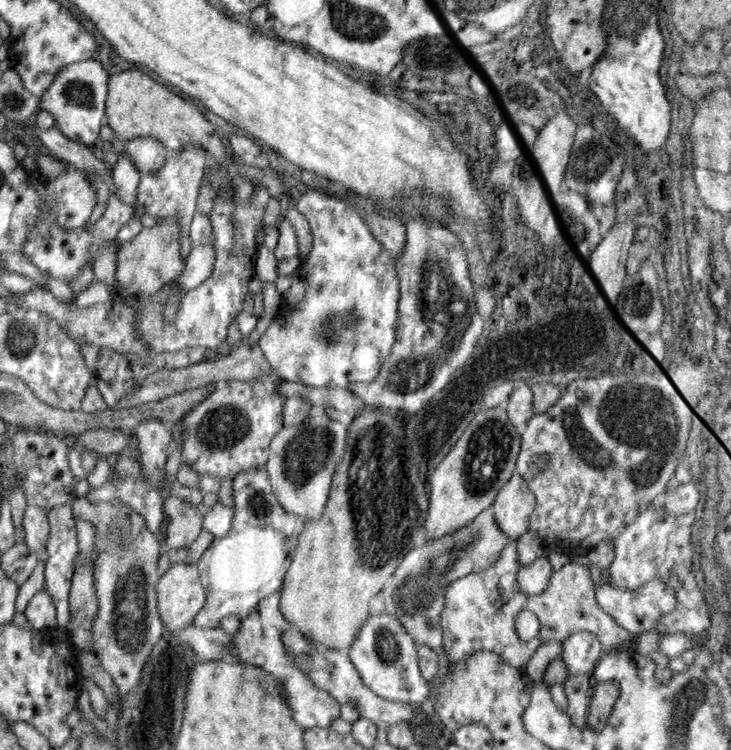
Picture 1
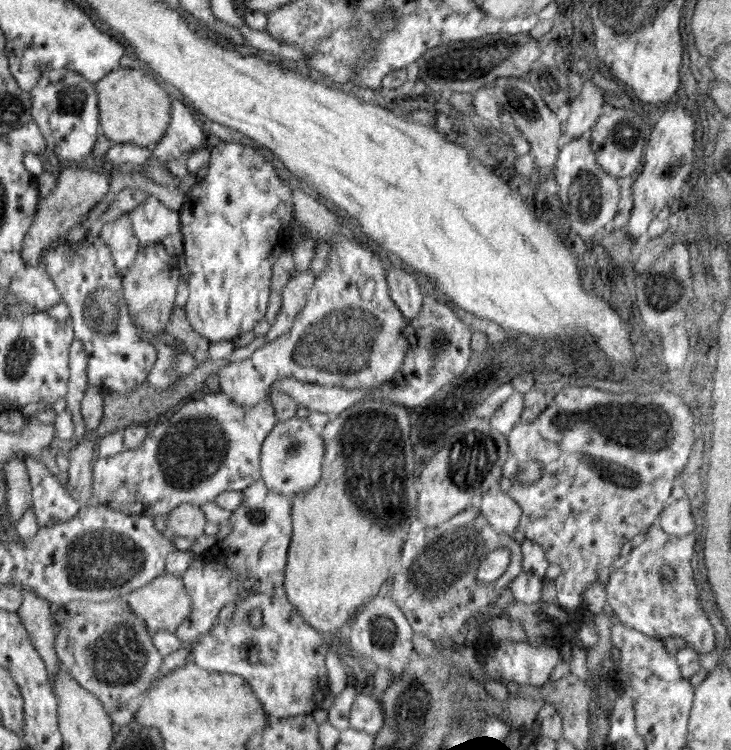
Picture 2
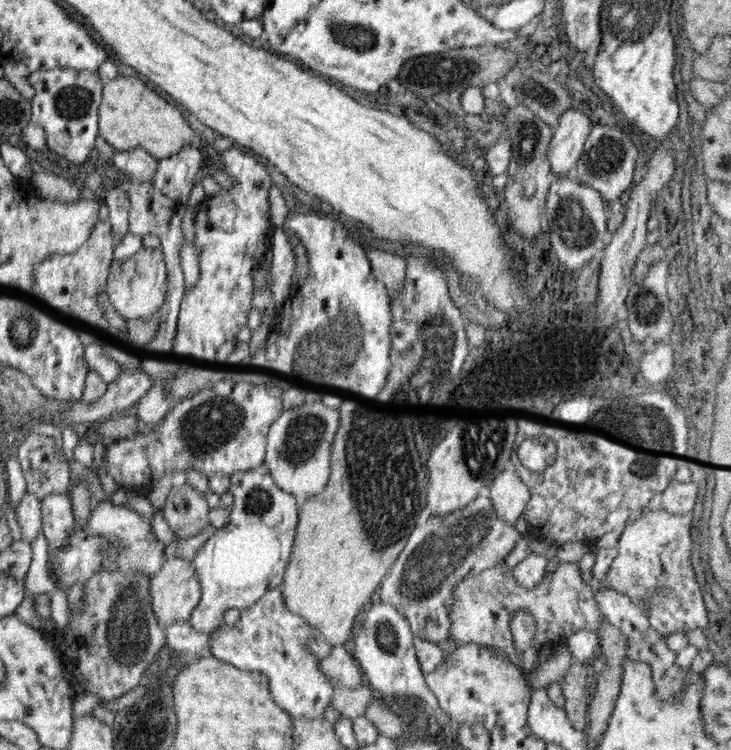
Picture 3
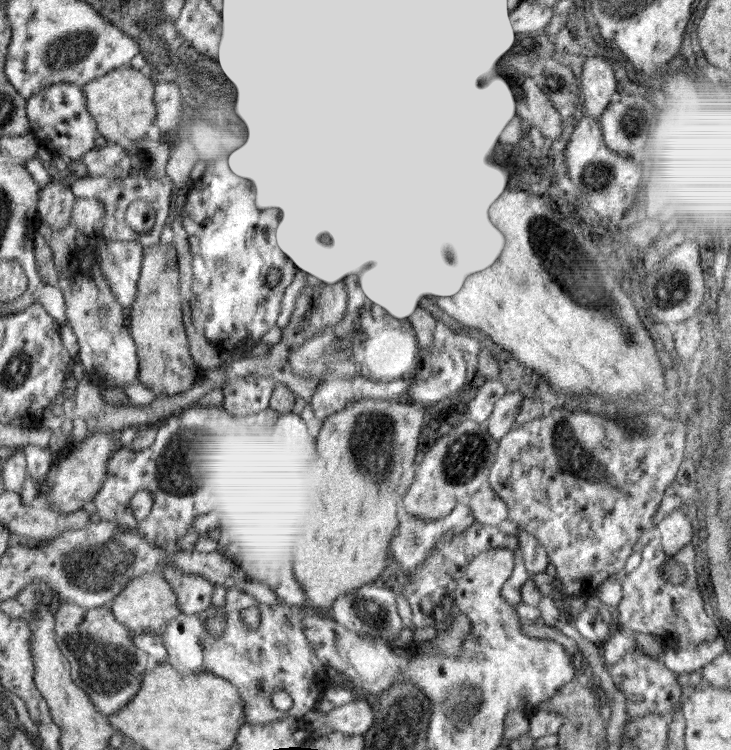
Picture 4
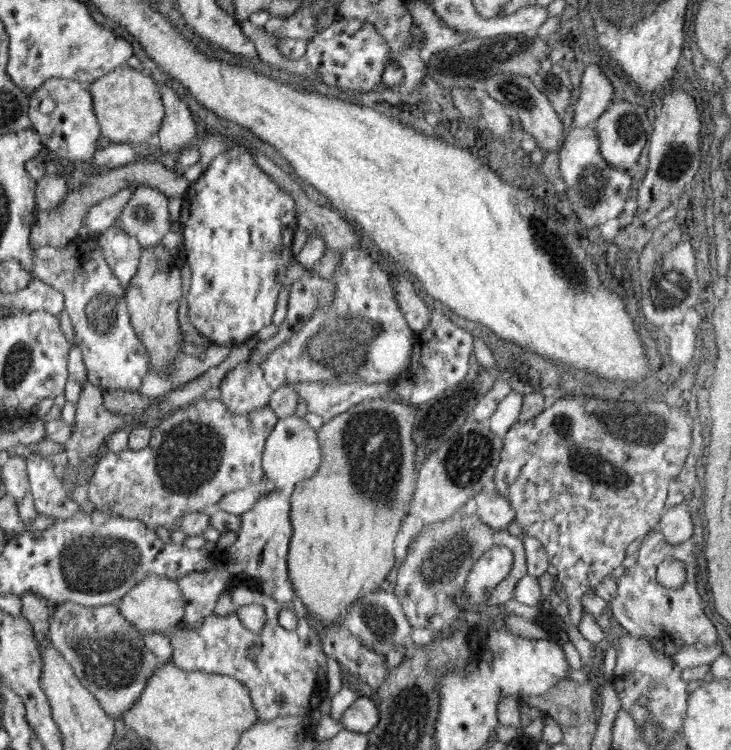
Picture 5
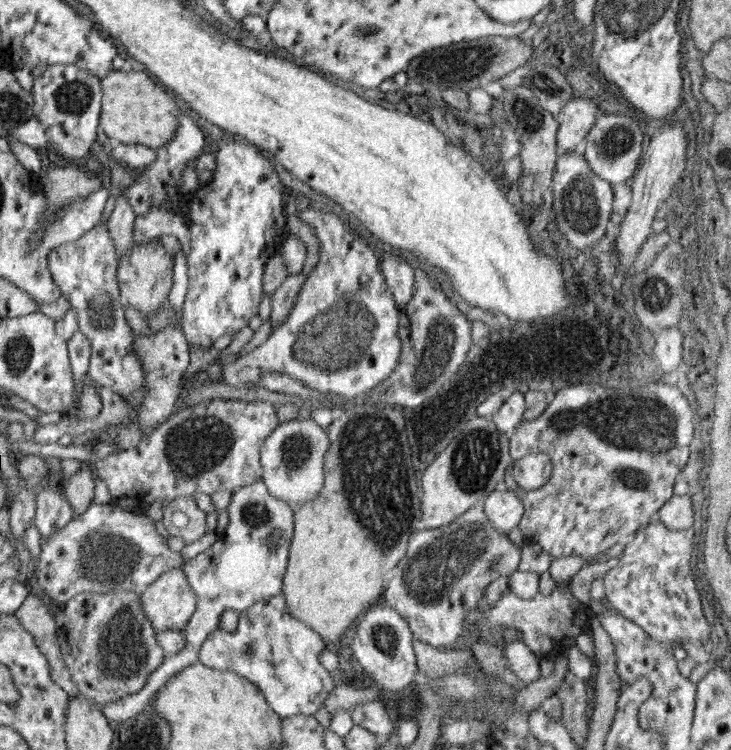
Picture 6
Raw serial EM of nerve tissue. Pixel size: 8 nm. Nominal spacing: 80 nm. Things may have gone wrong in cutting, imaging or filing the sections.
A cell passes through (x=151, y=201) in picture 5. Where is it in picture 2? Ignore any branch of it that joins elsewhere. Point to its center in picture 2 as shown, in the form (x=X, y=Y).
(x=152, y=221)

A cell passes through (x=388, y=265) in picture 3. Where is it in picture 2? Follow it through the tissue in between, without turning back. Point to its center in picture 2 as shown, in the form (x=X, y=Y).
(x=404, y=290)

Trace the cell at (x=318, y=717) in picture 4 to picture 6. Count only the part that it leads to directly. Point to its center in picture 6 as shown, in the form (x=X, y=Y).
(x=372, y=716)

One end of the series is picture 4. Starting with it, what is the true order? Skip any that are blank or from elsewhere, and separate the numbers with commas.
4, 5, 2, 6, 3, 1

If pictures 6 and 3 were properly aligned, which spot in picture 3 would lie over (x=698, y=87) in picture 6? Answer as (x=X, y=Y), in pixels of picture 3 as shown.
(x=697, y=92)

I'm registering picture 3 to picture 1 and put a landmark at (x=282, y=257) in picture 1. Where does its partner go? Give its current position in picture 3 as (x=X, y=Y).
(x=273, y=272)

